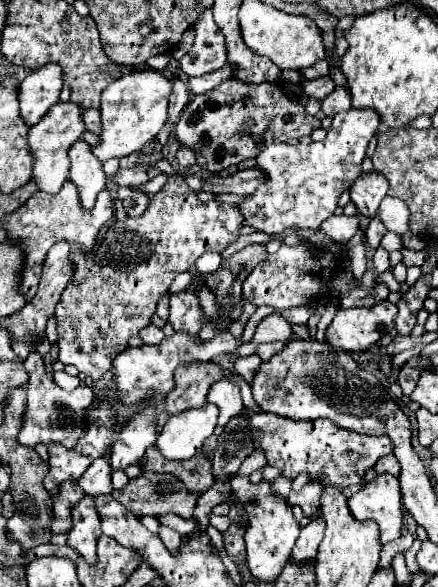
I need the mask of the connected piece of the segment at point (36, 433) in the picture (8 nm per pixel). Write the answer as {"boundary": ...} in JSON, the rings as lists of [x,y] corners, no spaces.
{"boundary":[[[37,352],[29,354],[29,358],[25,360],[25,368],[29,372],[27,410],[23,416],[23,428],[17,436],[17,442],[27,448],[35,448],[37,444],[49,446],[49,442],[55,442],[55,444],[67,446],[67,450],[71,450],[71,446],[75,446],[75,442],[79,442],[79,438],[83,436],[83,426],[87,424],[85,412],[87,412],[87,406],[95,398],[93,390],[89,386],[79,386],[73,392],[61,390],[53,382],[53,376],[47,374],[43,358]]]}

